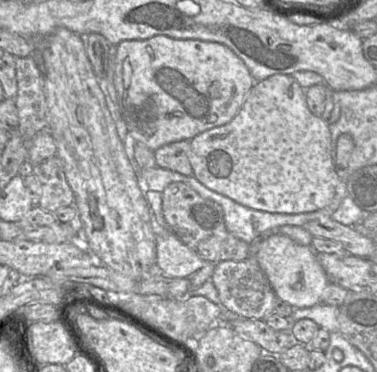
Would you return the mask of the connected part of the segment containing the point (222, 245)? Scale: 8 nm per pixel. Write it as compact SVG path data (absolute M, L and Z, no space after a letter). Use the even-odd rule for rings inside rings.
M183 182L169 184L162 195L162 209L167 227L205 263L243 261L249 257L249 244L227 230L224 212L218 203L200 196Z

